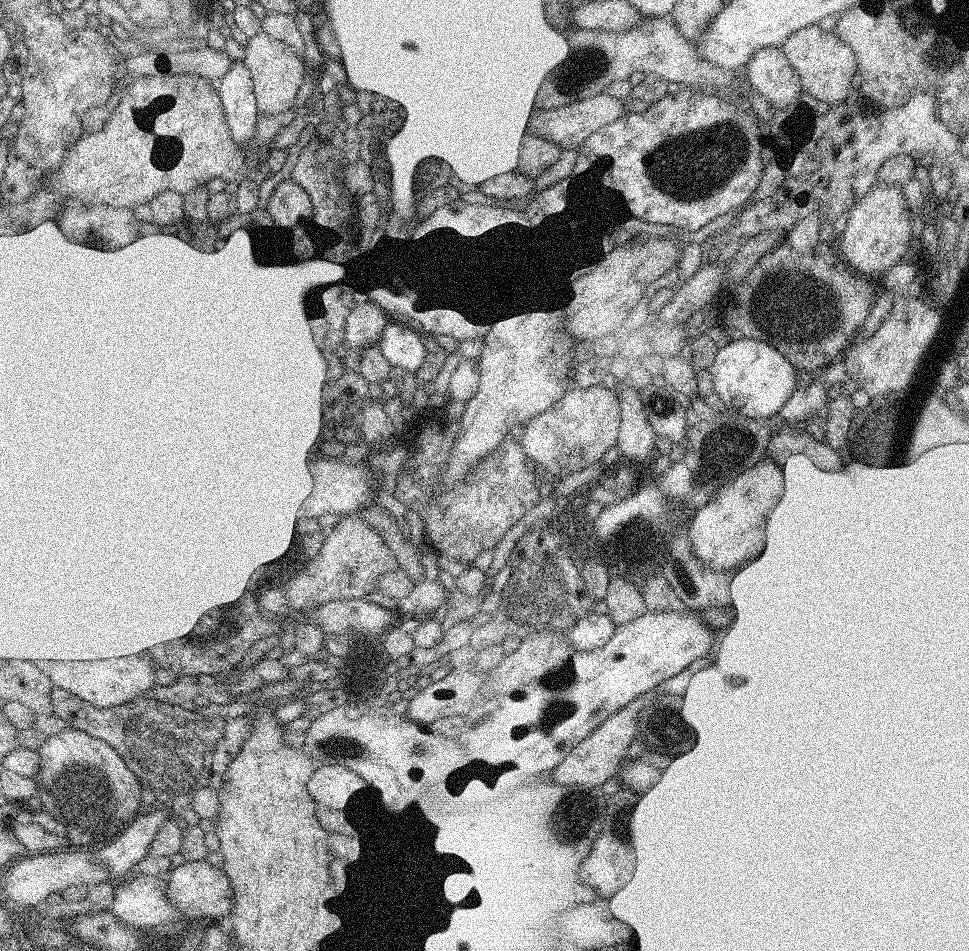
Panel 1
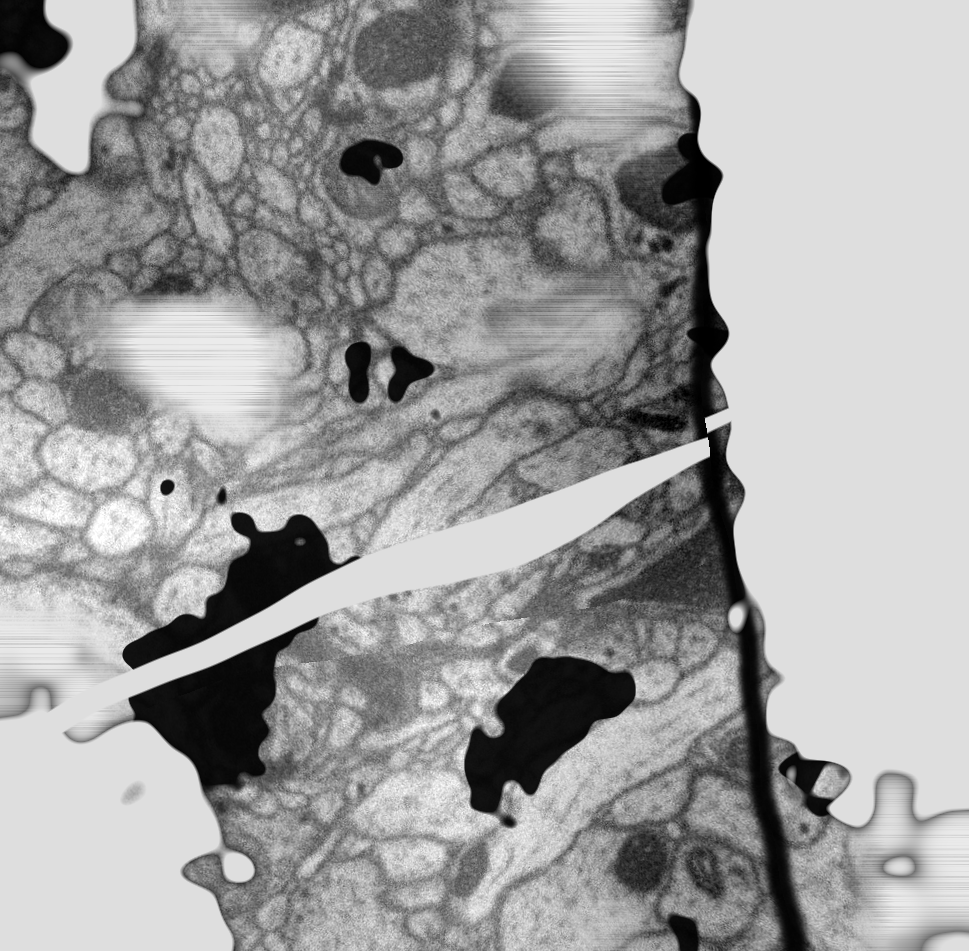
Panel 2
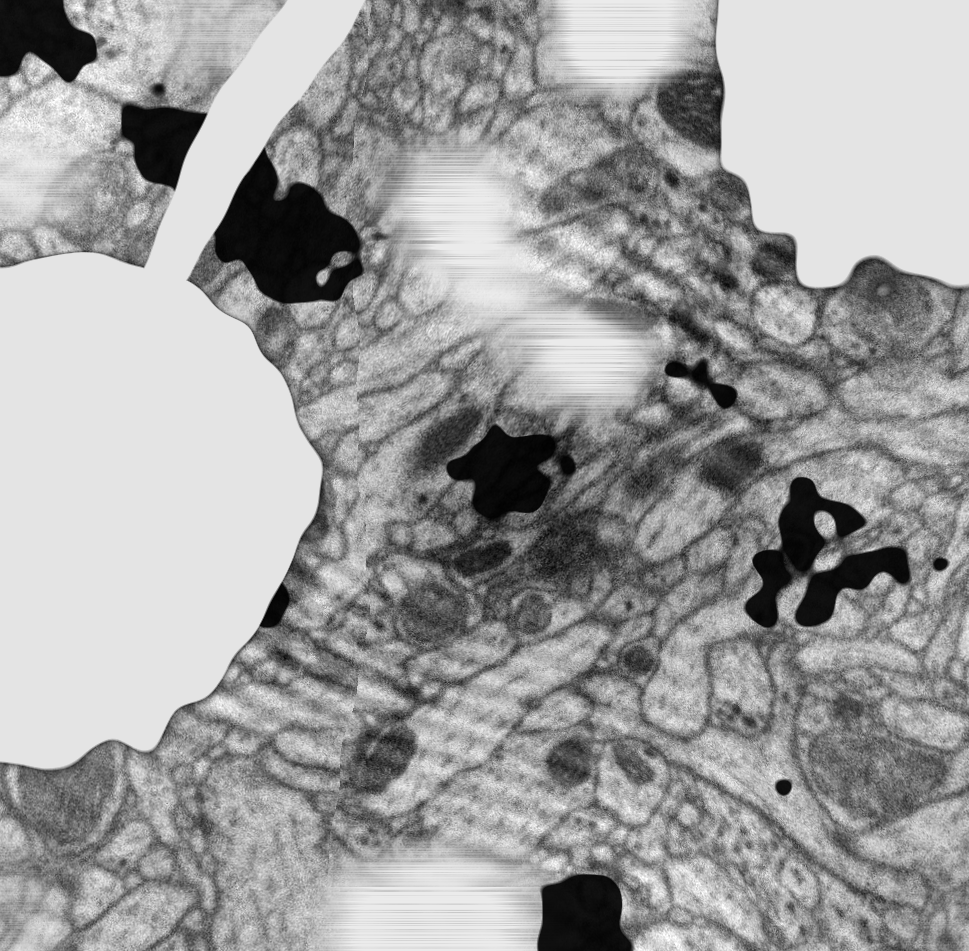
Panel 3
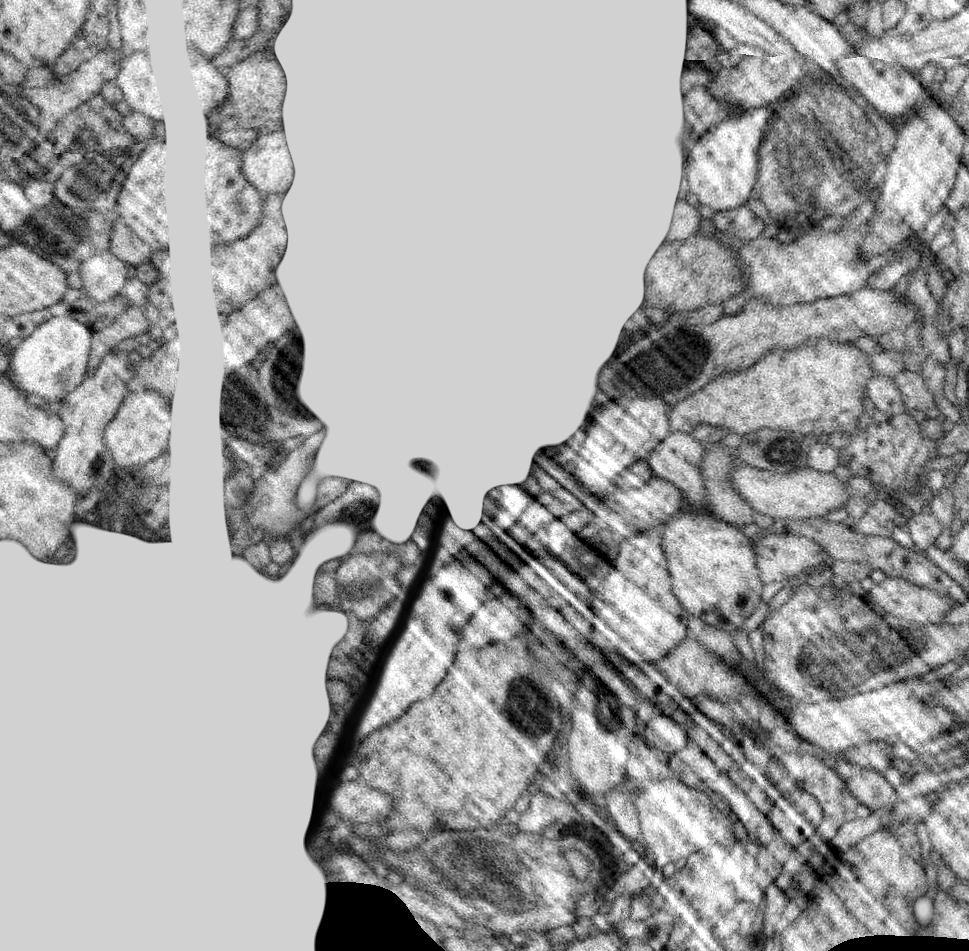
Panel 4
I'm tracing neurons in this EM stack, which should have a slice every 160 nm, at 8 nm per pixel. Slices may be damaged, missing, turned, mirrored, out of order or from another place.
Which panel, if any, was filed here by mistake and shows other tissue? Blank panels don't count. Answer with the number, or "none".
none

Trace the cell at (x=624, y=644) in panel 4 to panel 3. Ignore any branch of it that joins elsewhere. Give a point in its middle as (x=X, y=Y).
(x=676, y=705)

